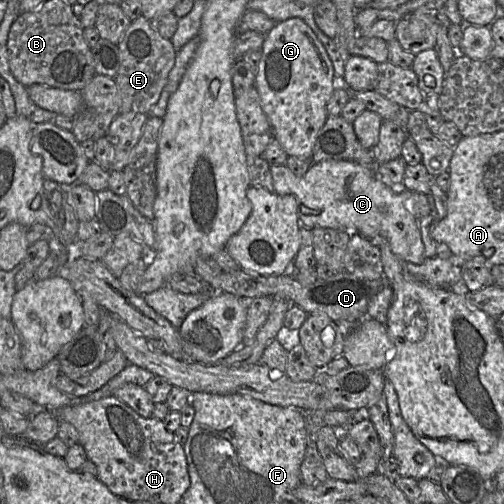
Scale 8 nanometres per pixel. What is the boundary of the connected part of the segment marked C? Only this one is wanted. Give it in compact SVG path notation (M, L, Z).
M324 160L313 162L303 176L296 176L285 165L272 165L270 172L273 179L274 191L278 195L293 195L298 202L298 217L301 226L307 228L332 228L346 232L357 232L372 239L384 237L387 239L392 252L403 263L422 264L425 257L425 248L420 235L419 221L410 212L410 197L412 191L404 185L392 189L386 185L372 168L364 167L348 160Z

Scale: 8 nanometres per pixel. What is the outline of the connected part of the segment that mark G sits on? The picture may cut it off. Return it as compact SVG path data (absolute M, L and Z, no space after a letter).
M301 18L278 22L265 35L255 87L274 138L288 156L311 160L318 132L324 125L327 104L337 79L332 62L312 29Z

